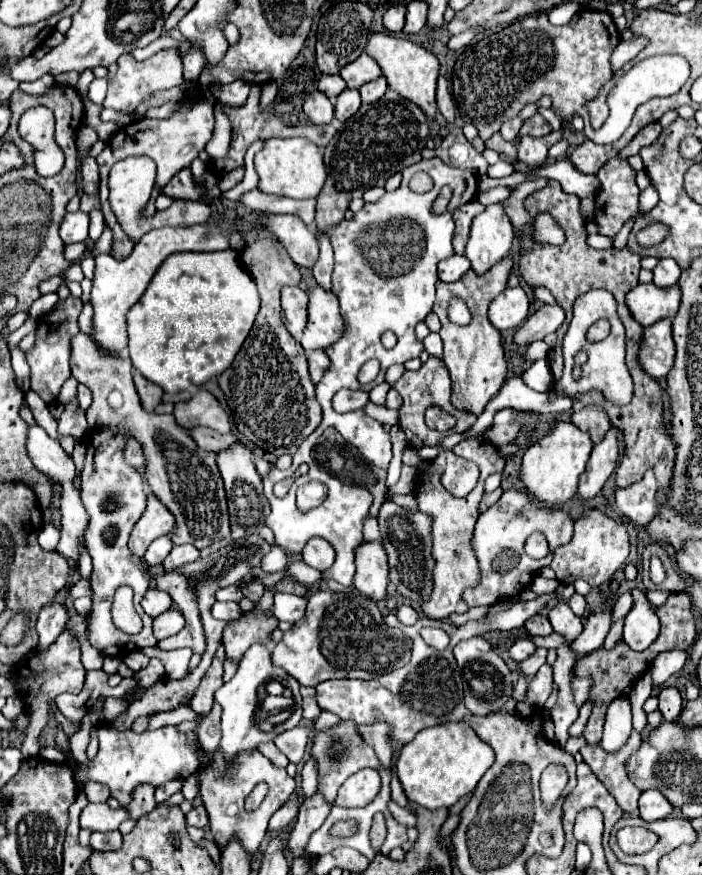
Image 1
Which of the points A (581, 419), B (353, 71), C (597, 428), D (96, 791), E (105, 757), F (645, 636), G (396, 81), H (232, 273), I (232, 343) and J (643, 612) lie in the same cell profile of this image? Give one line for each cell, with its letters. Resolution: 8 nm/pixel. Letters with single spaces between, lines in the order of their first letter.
A C
B
D
E
F J
G
H I

